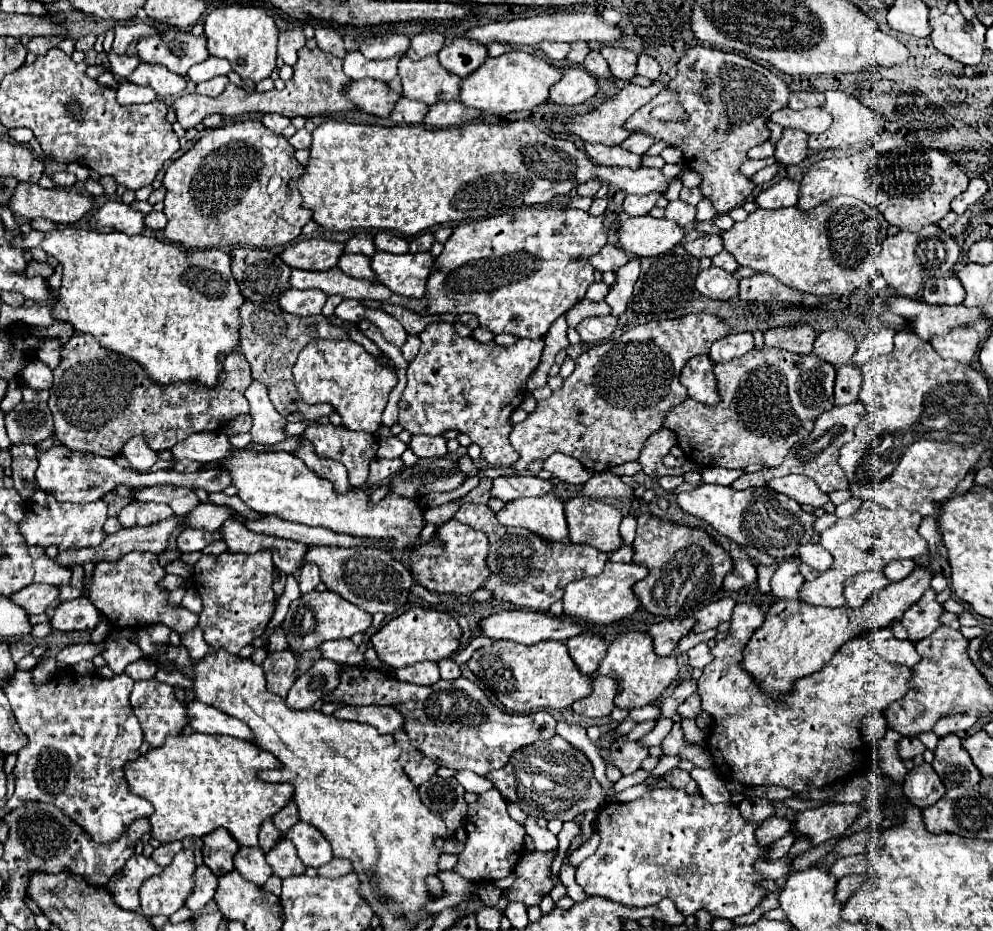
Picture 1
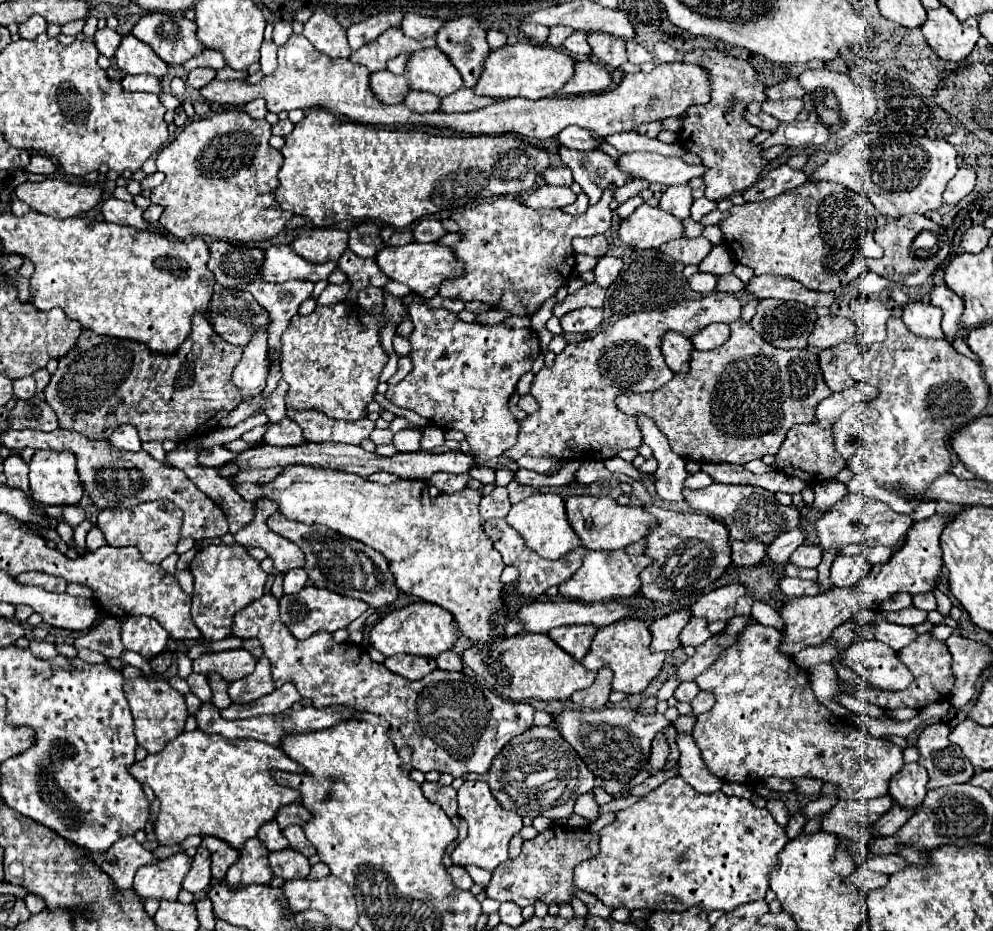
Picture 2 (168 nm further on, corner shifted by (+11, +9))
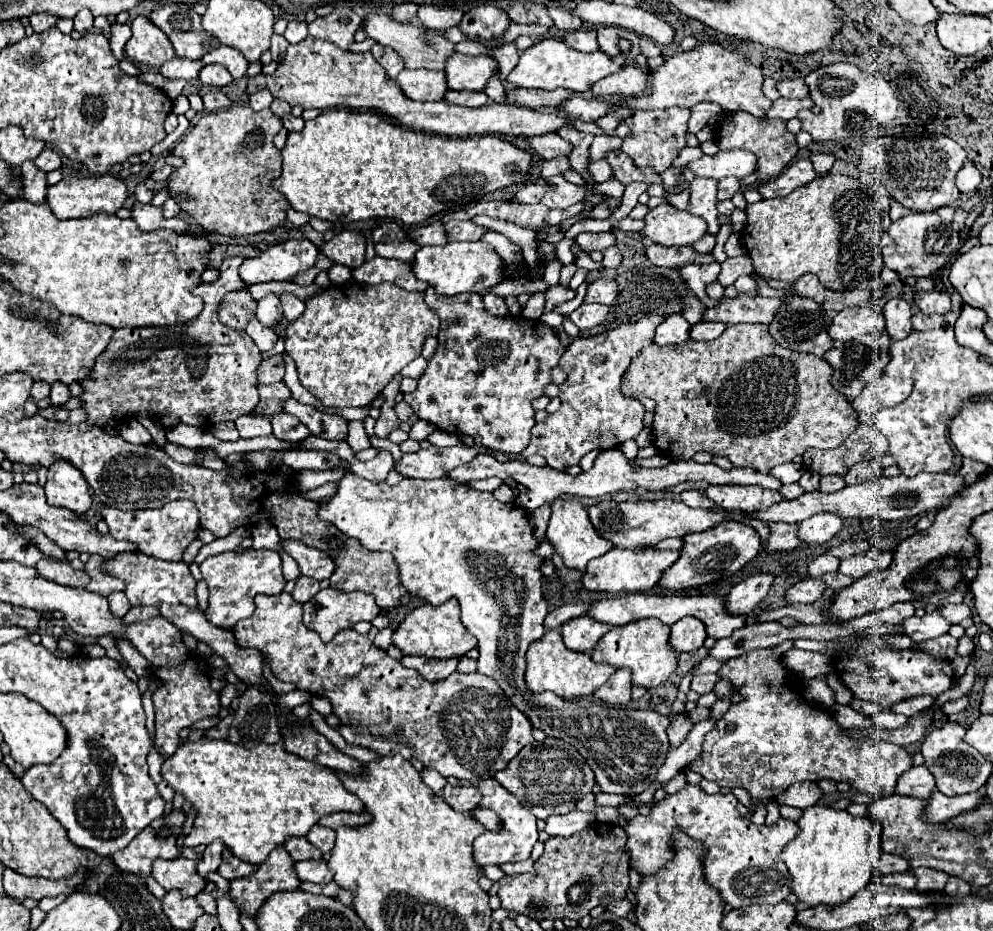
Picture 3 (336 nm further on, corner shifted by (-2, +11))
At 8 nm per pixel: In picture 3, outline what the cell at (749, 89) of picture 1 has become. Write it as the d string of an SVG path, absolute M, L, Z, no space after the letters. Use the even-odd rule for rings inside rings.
M729 112L725 114L725 118L715 124L713 128L713 140L719 144L719 150L731 150L731 148L739 148L739 150L749 150L757 156L757 168L753 174L741 178L741 186L753 186L753 184L761 184L769 178L775 178L777 174L781 174L781 170L793 160L793 156L797 154L797 142L795 136L787 132L785 122L783 120L763 120L763 118L755 118L747 112Z

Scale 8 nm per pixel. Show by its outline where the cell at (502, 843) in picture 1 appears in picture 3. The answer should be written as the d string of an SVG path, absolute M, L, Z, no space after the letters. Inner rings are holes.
M487 778L487 780L481 780L477 784L477 788L481 790L483 798L479 802L477 808L481 810L493 810L499 818L501 818L501 830L485 830L475 842L473 842L473 858L479 866L483 864L505 864L505 862L519 862L519 860L525 860L531 856L531 850L533 850L533 844L537 842L537 818L525 810L521 806L521 802L511 794L507 792L495 778Z

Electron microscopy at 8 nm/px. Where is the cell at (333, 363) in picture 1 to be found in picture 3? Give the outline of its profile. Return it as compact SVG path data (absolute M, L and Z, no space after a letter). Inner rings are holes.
M345 282L333 284L325 288L323 294L311 298L307 302L307 310L295 322L287 322L283 318L277 334L283 336L285 332L285 352L295 360L303 388L307 388L327 408L369 406L389 384L393 374L401 372L421 354L423 340L427 336L437 336L439 318L431 308L427 308L423 296L423 292L407 292L391 282L377 286Z

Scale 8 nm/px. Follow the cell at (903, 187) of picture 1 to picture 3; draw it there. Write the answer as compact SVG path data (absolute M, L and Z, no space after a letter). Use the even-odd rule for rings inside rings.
M905 132L899 136L881 136L863 146L859 170L879 178L889 196L913 212L935 212L959 198L955 174L967 160L967 152L955 140L943 134L915 136Z

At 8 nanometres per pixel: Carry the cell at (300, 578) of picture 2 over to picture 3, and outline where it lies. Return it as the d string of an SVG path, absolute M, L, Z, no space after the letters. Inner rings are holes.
M299 576L299 578L297 578L297 582L295 582L293 598L295 598L297 602L307 602L307 600L311 600L317 592L319 592L319 582L317 582L315 578Z

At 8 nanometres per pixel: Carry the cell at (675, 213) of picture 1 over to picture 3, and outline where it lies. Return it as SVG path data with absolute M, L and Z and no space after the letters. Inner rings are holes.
M695 178L689 184L691 196L689 196L689 208L687 212L693 216L701 216L709 224L709 232L717 234L719 232L719 222L717 222L717 208L715 208L715 194L717 194L717 180L713 178Z

